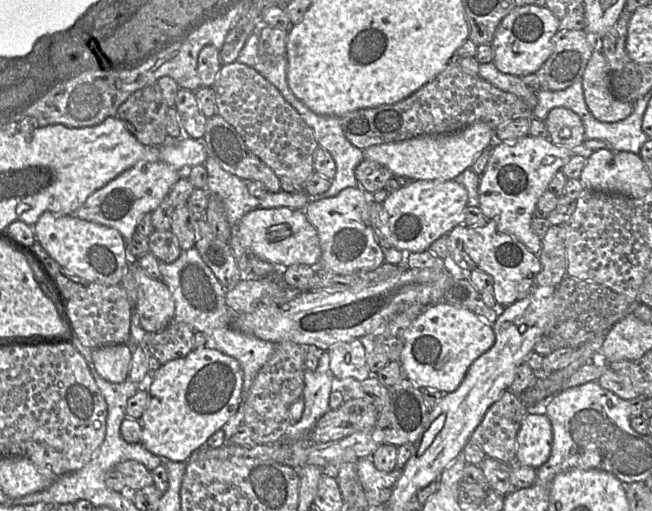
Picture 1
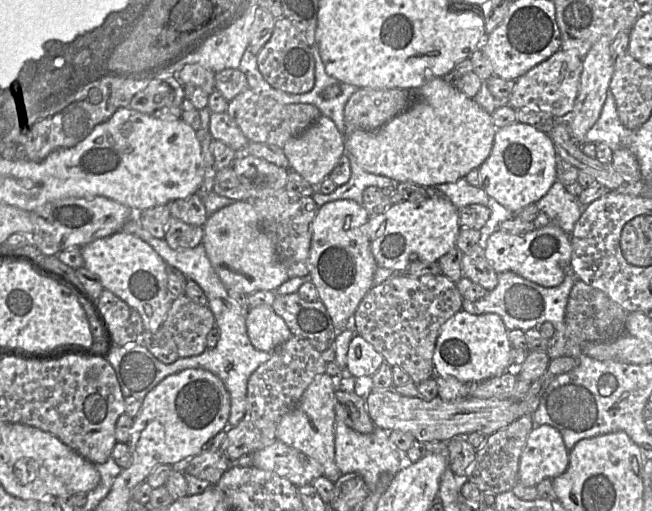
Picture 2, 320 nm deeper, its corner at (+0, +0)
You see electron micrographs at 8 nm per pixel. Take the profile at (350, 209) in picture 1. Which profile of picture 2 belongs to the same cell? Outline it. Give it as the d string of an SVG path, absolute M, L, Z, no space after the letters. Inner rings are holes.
M339 199L319 207L313 221L309 278L332 319L336 336L346 330L348 319L373 287L378 264L368 235L369 218L370 215L361 204L350 199Z

